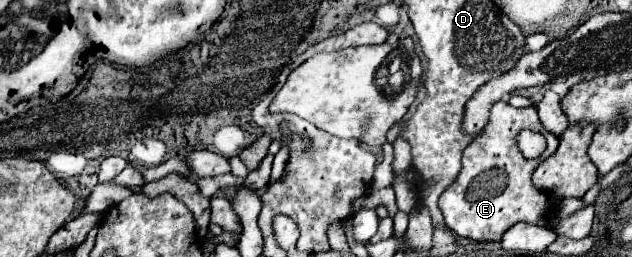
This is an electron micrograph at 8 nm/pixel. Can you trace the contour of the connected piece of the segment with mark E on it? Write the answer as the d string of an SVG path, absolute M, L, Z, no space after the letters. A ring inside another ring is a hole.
M505 99L497 101L491 107L489 123L483 135L463 151L463 167L455 185L449 187L449 191L445 191L445 195L441 195L439 199L445 223L461 237L489 241L501 241L505 231L519 221L547 227L547 221L553 215L553 207L549 207L547 193L531 183L531 177L535 167L557 151L557 145L559 137L555 137L541 125L535 107L517 109L511 107ZM521 129L535 129L547 139L547 149L541 157L525 159L521 155L515 143L515 135Z

